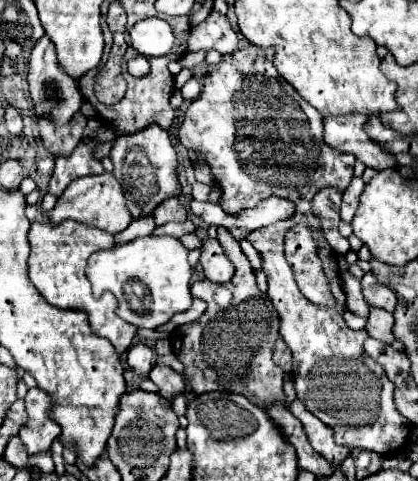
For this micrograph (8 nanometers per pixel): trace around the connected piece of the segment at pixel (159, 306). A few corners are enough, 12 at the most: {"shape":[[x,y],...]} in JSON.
{"shape":[[143,236],[87,262],[117,316],[155,330],[191,306],[187,250]]}

